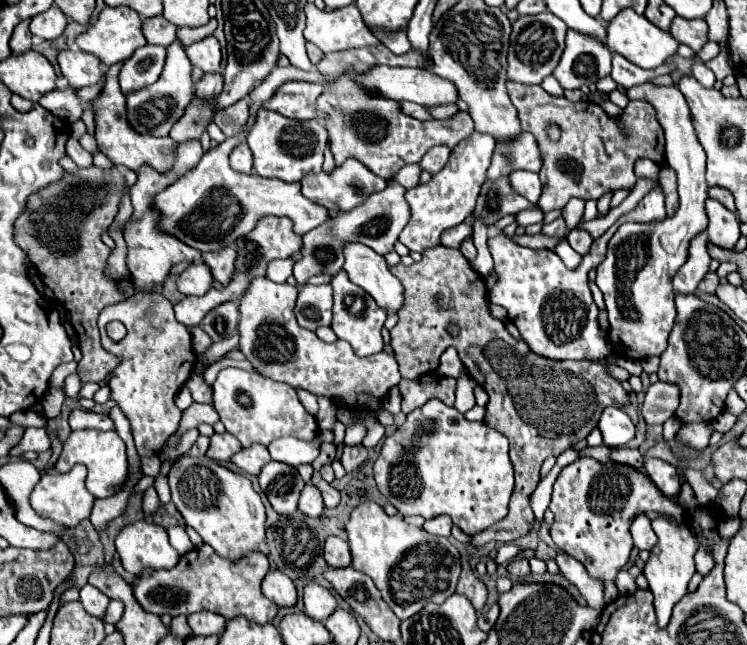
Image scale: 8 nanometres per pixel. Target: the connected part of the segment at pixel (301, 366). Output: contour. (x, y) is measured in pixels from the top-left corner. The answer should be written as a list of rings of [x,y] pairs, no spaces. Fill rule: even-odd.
[[[256,278],[246,296],[240,302],[240,326],[238,326],[238,334],[240,334],[240,344],[238,350],[246,356],[246,360],[250,360],[252,368],[270,380],[276,382],[286,382],[292,388],[302,388],[308,390],[314,396],[326,396],[330,400],[340,400],[344,406],[348,408],[356,408],[356,410],[364,410],[362,404],[366,398],[352,398],[356,394],[366,394],[376,400],[382,400],[388,396],[388,392],[398,386],[400,382],[400,372],[398,372],[398,364],[396,358],[388,352],[378,352],[366,358],[358,358],[350,344],[344,340],[336,340],[334,344],[326,344],[322,342],[314,332],[304,330],[298,326],[296,316],[294,314],[294,304],[296,304],[296,296],[298,296],[298,288],[290,286],[290,284],[276,284],[268,278]]]

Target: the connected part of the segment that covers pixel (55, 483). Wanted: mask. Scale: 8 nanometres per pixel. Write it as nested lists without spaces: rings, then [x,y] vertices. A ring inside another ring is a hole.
[[[76,464],[66,474],[58,474],[58,472],[42,474],[40,482],[34,486],[34,490],[30,494],[30,506],[36,512],[40,512],[42,516],[48,516],[48,518],[56,520],[58,524],[64,524],[66,528],[78,526],[84,518],[90,516],[92,506],[94,506],[94,496],[86,490],[84,480],[86,480],[86,468],[82,464]]]

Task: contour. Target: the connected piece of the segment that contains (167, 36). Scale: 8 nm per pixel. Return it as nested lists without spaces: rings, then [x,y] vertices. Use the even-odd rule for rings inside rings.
[[[164,16],[146,18],[142,24],[142,32],[144,32],[148,44],[170,46],[176,40],[176,26],[170,24]]]

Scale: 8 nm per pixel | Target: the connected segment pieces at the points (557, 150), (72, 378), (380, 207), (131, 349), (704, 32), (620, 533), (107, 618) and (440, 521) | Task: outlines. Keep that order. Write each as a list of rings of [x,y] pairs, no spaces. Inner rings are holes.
[[[508,82],[508,94],[518,110],[522,130],[532,132],[542,150],[542,196],[538,206],[544,212],[556,208],[562,210],[570,198],[598,200],[604,194],[620,188],[632,190],[636,186],[636,158],[650,158],[658,166],[666,162],[664,132],[656,120],[654,106],[646,100],[628,102],[622,116],[614,120],[594,102],[570,102],[564,96],[556,98],[544,92],[542,86],[524,86],[518,82]],[[552,122],[560,128],[560,138],[556,142],[552,142],[546,132]]]
[[[77,373],[70,374],[68,378],[66,378],[66,384],[64,384],[64,392],[66,392],[66,396],[70,396],[70,398],[74,398],[76,394],[78,394],[81,388],[81,381]]]
[[[388,182],[386,190],[370,194],[362,204],[348,212],[338,212],[322,226],[314,228],[312,232],[304,234],[304,248],[302,260],[294,264],[294,278],[300,286],[308,284],[308,280],[320,272],[338,274],[342,268],[342,248],[348,242],[360,242],[372,248],[376,254],[386,254],[394,250],[394,242],[398,240],[404,224],[408,222],[408,206],[404,204],[404,186],[398,182]]]
[[[160,292],[134,294],[124,302],[106,306],[100,312],[98,328],[102,336],[102,348],[120,358],[108,382],[112,398],[130,420],[138,454],[154,456],[180,424],[182,412],[176,408],[174,396],[192,376],[194,364],[198,362],[192,350],[192,334],[174,318],[172,304]],[[112,320],[120,320],[128,328],[128,334],[122,342],[112,342],[106,334],[106,324]]]
[[[676,16],[670,24],[670,36],[698,52],[708,42],[708,26],[704,20],[684,20]]]
[[[578,458],[568,464],[554,482],[550,510],[554,512],[554,524],[550,536],[558,550],[576,558],[584,564],[588,574],[604,582],[604,602],[610,604],[618,598],[618,588],[614,584],[616,574],[628,562],[634,548],[630,538],[630,524],[634,516],[644,512],[658,512],[684,520],[684,510],[666,498],[644,472],[628,468],[624,464],[600,464],[594,458]]]
[[[110,600],[108,608],[106,608],[106,612],[104,612],[102,622],[106,622],[106,624],[116,624],[122,614],[124,614],[124,606],[122,606],[118,600]]]
[[[436,516],[432,520],[426,520],[424,526],[422,526],[428,534],[434,534],[434,536],[450,536],[450,530],[452,530],[452,520],[448,516]]]

